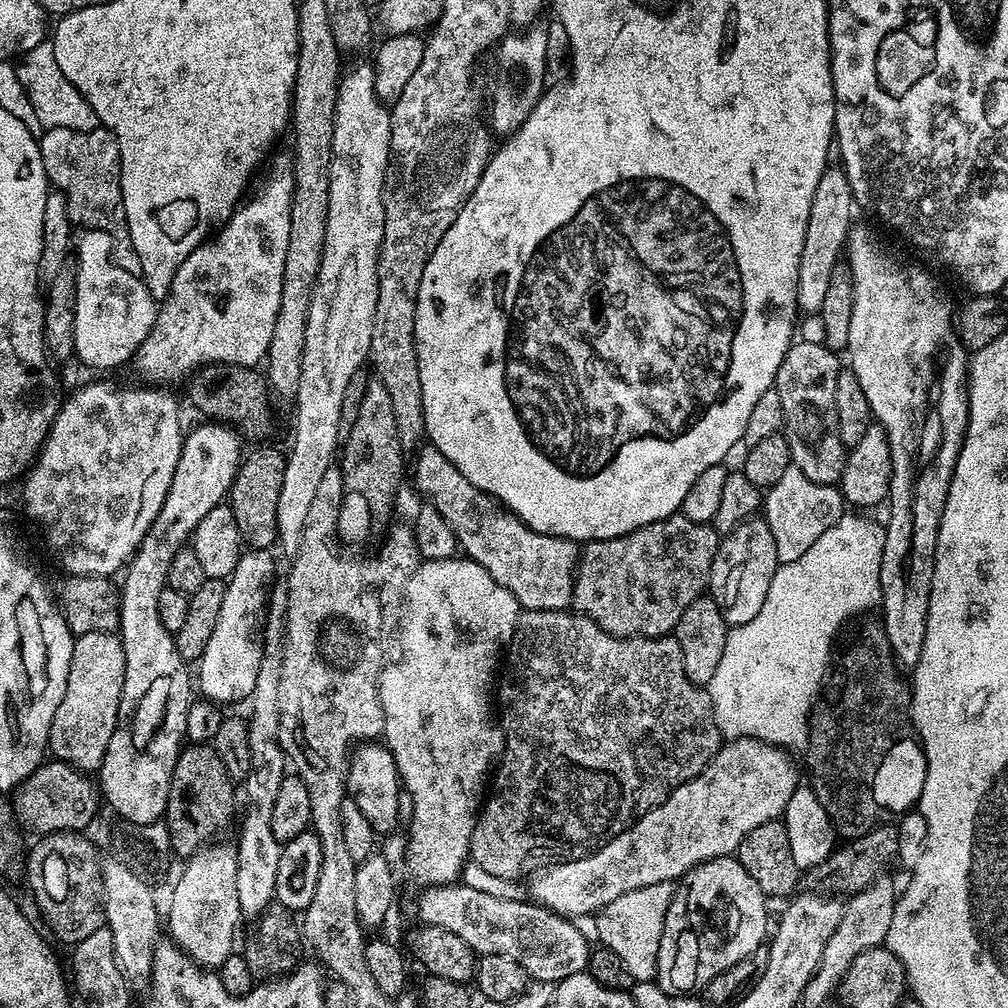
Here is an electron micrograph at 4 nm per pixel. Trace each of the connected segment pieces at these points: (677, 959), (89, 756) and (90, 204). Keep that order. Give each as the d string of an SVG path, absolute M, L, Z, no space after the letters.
M732 856L707 860L695 868L688 882L684 897L666 910L656 962L656 983L677 994L703 989L710 978L761 948L770 932L769 901L739 860Z
M116 632L82 634L73 639L70 674L66 678L66 694L62 694L62 702L54 714L54 722L50 722L50 734L48 735L48 752L55 759L65 760L85 774L99 773L106 754L106 746L116 729L125 674L126 654Z
M103 126L89 132L49 128L39 141L42 166L51 187L66 198L66 214L70 214L73 225L80 230L97 228L110 234L116 264L122 266L122 270L139 276L142 262L138 259L138 250L134 250L130 242L120 185L120 151L116 135Z

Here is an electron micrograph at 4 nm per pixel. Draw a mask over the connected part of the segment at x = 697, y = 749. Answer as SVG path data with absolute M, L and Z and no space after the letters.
M572 610L521 611L512 631L512 638L506 645L502 671L498 676L498 723L504 732L504 750L494 772L496 793L492 797L489 795L479 809L470 838L468 855L471 863L482 866L482 870L486 870L489 874L514 881L519 881L520 876L527 877L529 874L535 874L550 864L577 860L589 856L591 852L597 852L602 845L608 844L637 818L654 810L662 802L666 802L669 794L678 786L697 776L712 760L712 755L722 747L718 722L714 722L712 699L708 697L707 691L701 685L690 682L690 678L686 678L686 670L682 666L682 650L678 646L675 635L611 636L590 618Z

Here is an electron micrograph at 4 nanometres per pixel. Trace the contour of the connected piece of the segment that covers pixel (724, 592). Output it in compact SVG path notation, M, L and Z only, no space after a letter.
M762 518L743 520L721 539L708 575L708 588L729 626L750 622L750 618L762 610L766 590L770 590L770 578L774 578L779 564L778 550L774 550L774 534L770 534L770 526Z

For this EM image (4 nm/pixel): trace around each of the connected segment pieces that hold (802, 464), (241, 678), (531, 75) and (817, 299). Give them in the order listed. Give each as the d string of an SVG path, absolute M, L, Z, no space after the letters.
M797 339L786 350L774 391L782 398L784 426L782 435L788 441L791 463L812 482L836 484L839 481L848 452L838 434L836 383L842 370L841 357L825 344Z
M266 548L241 551L238 566L234 566L226 581L226 598L222 598L222 611L218 614L218 622L214 622L214 634L210 634L210 642L206 642L198 661L199 695L213 704L226 706L239 700L247 701L254 690L258 666L264 657L262 633L270 612L267 584L276 572L272 554Z
M528 26L523 30L516 30L516 33L513 31L505 35L494 49L496 77L492 80L492 120L490 116L490 128L493 133L517 132L546 91L546 30L536 27Z
M838 166L826 168L819 179L814 199L807 218L807 230L799 259L798 286L796 287L797 307L806 314L817 313L826 298L827 287L833 278L833 271L838 267L839 256L843 255L847 245L848 233L851 231L852 210L856 203L850 190L849 178Z

